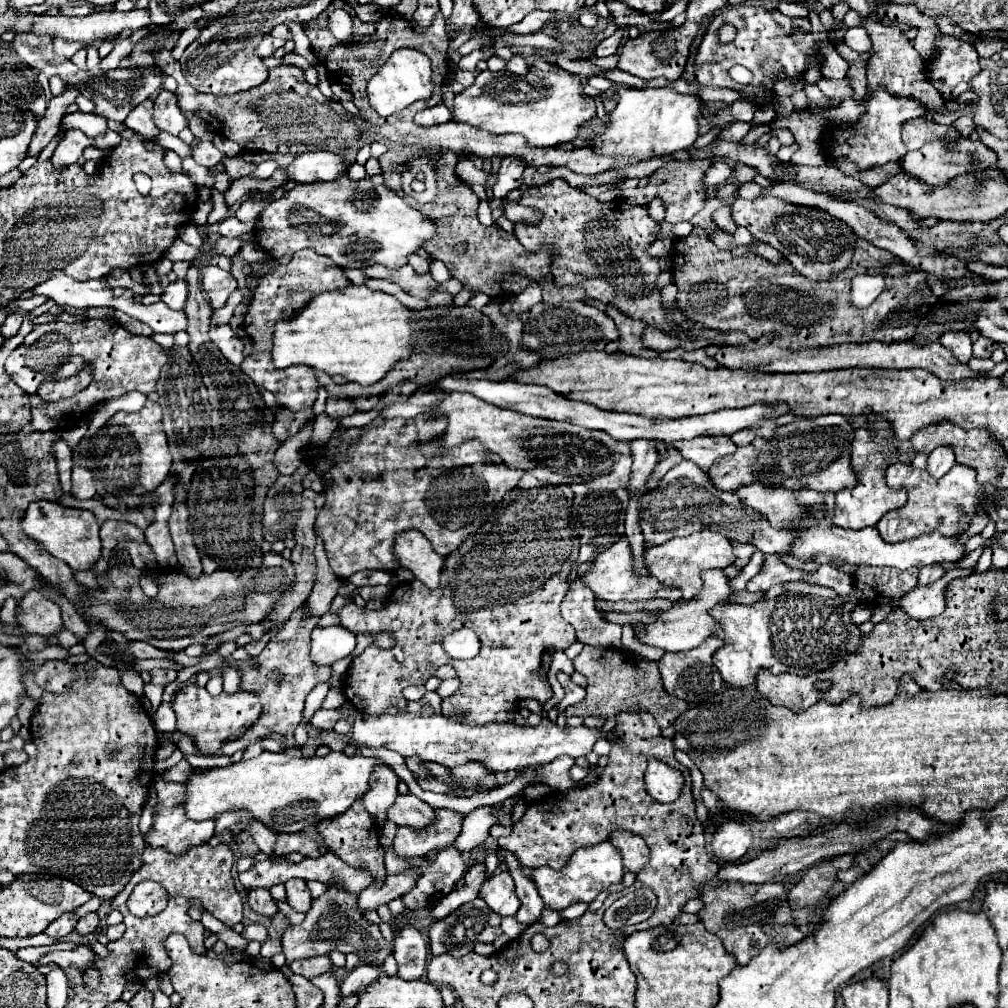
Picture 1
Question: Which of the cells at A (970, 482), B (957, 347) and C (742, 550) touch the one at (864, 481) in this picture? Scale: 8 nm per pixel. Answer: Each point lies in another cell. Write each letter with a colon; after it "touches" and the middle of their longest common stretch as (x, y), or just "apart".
A: touches (894, 487)
B: apart
C: apart

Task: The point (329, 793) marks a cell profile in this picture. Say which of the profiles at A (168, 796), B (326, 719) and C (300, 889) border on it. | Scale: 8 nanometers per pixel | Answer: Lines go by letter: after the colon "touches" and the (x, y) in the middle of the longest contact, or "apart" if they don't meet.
A: touches (186, 810)
B: apart
C: apart

